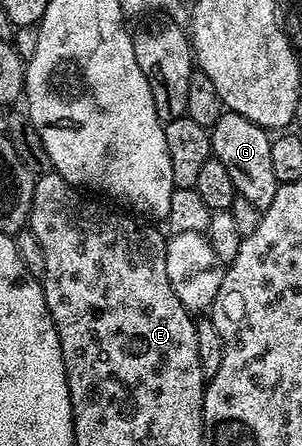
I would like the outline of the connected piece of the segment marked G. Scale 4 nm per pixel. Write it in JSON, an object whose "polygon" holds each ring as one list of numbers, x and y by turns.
{"polygon":[[222,113,221,119,211,128,211,154,218,158,231,172,231,184,235,184,238,195,243,200,251,200,255,208,264,211,275,200,278,182,271,169,271,144,273,138,265,127,247,120,242,114]]}

